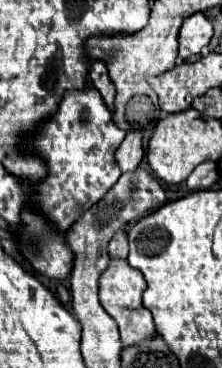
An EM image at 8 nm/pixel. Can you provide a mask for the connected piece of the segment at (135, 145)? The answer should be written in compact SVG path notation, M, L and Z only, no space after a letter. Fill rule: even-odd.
M137 130L129 132L121 142L121 146L117 148L115 158L123 172L131 172L133 168L137 168L143 158L143 134Z

